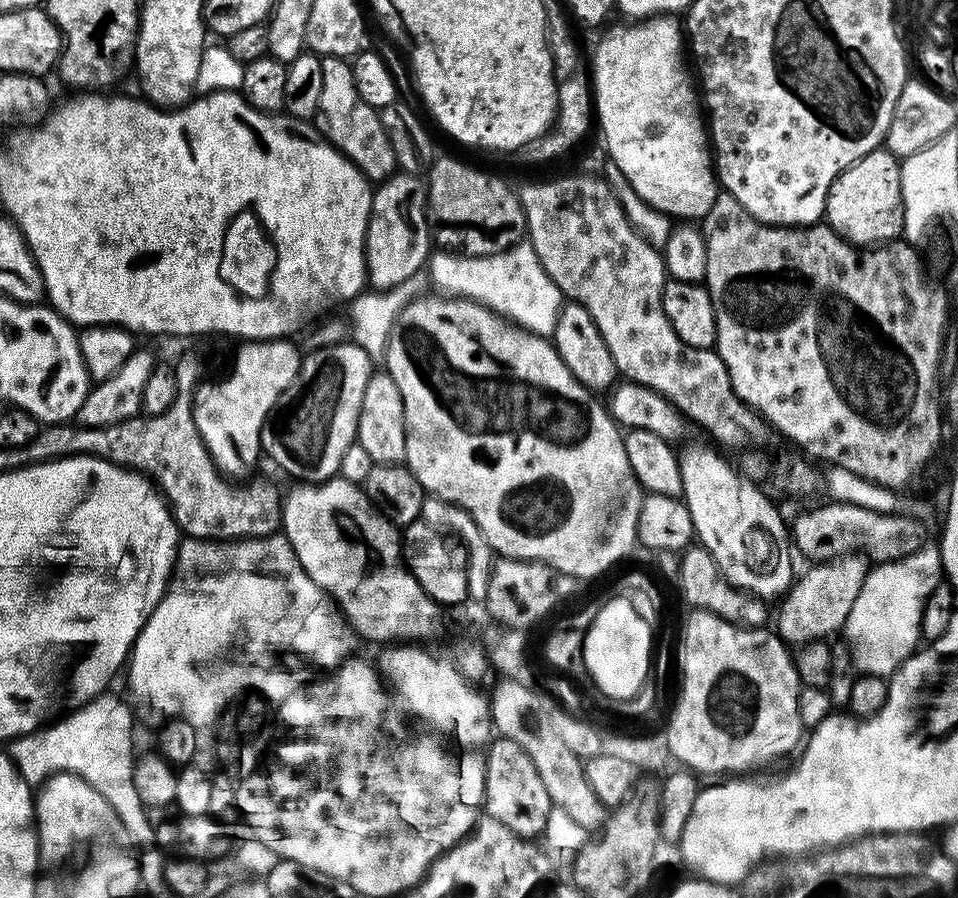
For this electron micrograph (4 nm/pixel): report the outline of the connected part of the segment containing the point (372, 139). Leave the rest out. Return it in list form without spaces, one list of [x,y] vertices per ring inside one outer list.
[[[325,56],[322,59],[322,98],[318,98],[318,110],[314,117],[314,127],[325,140],[328,141],[332,147],[337,148],[338,151],[343,154],[347,160],[349,160],[356,169],[358,169],[362,175],[365,176],[369,182],[383,182],[388,179],[389,176],[393,175],[398,168],[398,152],[394,147],[393,137],[384,129],[384,120],[382,119],[381,113],[377,109],[370,106],[370,102],[362,102],[362,94],[358,94],[358,86],[354,86],[354,70],[352,69],[351,63],[345,58],[336,56]]]

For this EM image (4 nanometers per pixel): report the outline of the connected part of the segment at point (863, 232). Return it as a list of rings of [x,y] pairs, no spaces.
[[[884,146],[851,164],[828,191],[824,207],[828,227],[857,246],[884,246],[895,241],[904,230],[900,166],[901,161]]]

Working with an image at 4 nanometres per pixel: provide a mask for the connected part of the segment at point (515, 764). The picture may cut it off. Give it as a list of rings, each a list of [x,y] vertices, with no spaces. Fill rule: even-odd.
[[[493,739],[486,748],[484,769],[483,811],[487,819],[502,822],[506,830],[525,838],[543,837],[554,805],[550,794],[546,794],[546,785],[542,783],[534,762],[530,762],[526,755],[526,750],[522,750],[522,746],[513,740]]]

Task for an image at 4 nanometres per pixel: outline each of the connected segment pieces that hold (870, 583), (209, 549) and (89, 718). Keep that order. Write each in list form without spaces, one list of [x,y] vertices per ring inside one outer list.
[[[924,550],[905,556],[902,560],[876,564],[869,571],[846,625],[846,639],[852,646],[852,659],[861,673],[891,677],[917,651],[922,640],[920,623],[924,603],[941,580],[939,563],[935,559],[928,560]]]
[[[277,534],[275,536],[266,536],[258,540],[234,540],[231,542],[217,542],[215,540],[193,540],[191,538],[181,539],[180,546],[176,550],[176,566],[172,573],[172,579],[169,583],[167,592],[158,602],[158,606],[150,614],[150,618],[144,624],[144,629],[140,631],[139,638],[136,639],[135,644],[132,645],[132,650],[130,653],[130,663],[127,665],[126,673],[128,672],[128,684],[132,687],[132,696],[136,699],[135,707],[138,709],[140,707],[140,712],[144,716],[149,716],[152,720],[158,720],[157,722],[167,722],[170,720],[184,720],[190,723],[197,730],[204,730],[204,727],[209,724],[209,726],[215,725],[220,719],[220,715],[224,712],[224,709],[232,703],[233,700],[237,699],[241,694],[247,693],[249,690],[255,690],[259,695],[267,698],[272,702],[279,702],[285,700],[287,696],[294,690],[298,690],[301,684],[307,684],[310,677],[313,675],[312,672],[315,668],[324,668],[320,670],[331,670],[338,667],[339,664],[343,664],[345,660],[349,659],[350,653],[353,651],[352,648],[352,636],[354,637],[354,632],[351,627],[346,623],[343,615],[338,614],[338,608],[335,603],[330,599],[327,592],[323,592],[317,584],[311,580],[306,574],[306,570],[302,570],[302,566],[298,562],[298,558],[294,554],[294,550],[290,542],[287,540],[286,536],[283,534]]]
[[[98,695],[29,736],[20,736],[7,745],[6,751],[24,781],[33,786],[40,786],[59,772],[80,776],[113,807],[131,839],[133,836],[142,847],[155,849],[156,829],[153,821],[148,821],[149,809],[144,807],[142,798],[138,798],[138,790],[134,790],[133,709],[128,709],[118,697],[108,695]]]

